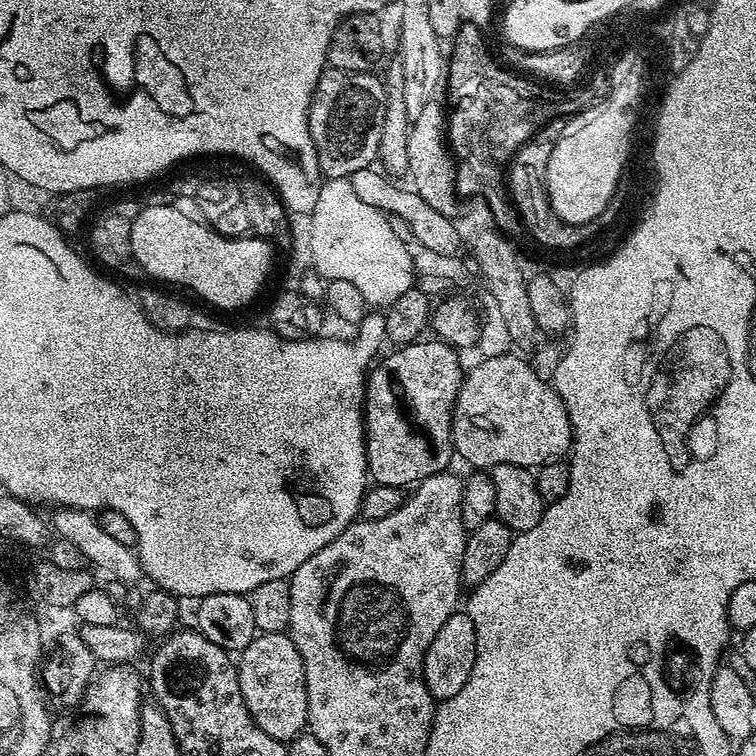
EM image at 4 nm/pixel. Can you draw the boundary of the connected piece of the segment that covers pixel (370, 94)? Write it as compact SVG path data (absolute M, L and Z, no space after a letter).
M332 70L321 76L312 96L312 109L308 111L308 125L318 154L320 171L325 177L348 178L352 172L369 167L377 159L378 141L384 129L383 119L371 120L368 116L348 116L344 120L345 141L332 141L336 136L336 120L332 117L332 107L335 106L336 100L340 104L353 104L354 107L360 108L368 99L372 99L376 106L384 103L384 86L379 75Z

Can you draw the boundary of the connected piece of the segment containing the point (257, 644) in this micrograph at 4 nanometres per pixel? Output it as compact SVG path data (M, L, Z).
M287 631L257 634L250 646L246 646L244 651L239 653L236 673L242 698L246 702L246 710L250 710L254 722L259 728L266 730L270 738L291 742L308 728L306 678L302 654L298 654L298 646L294 646Z

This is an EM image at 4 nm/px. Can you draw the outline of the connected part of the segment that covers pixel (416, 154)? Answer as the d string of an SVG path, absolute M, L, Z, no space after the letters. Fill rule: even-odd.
M429 102L419 105L417 114L411 121L406 146L407 175L412 175L411 187L438 213L447 216L456 209L461 197L456 190L456 169L450 145L446 139L446 108L443 103Z

